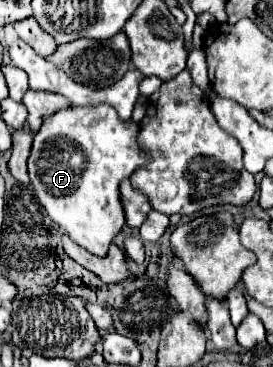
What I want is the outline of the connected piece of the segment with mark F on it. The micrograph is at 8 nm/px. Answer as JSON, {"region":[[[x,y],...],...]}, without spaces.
{"region":[[[110,105],[96,107],[68,107],[50,115],[40,131],[34,135],[32,153],[28,157],[28,173],[32,179],[32,187],[36,191],[38,203],[46,209],[50,219],[60,225],[78,245],[88,249],[90,253],[104,257],[112,237],[124,225],[124,211],[120,203],[118,185],[122,179],[128,179],[134,169],[146,165],[148,157],[138,149],[136,143],[138,125],[130,121],[120,121],[116,111]]]}

